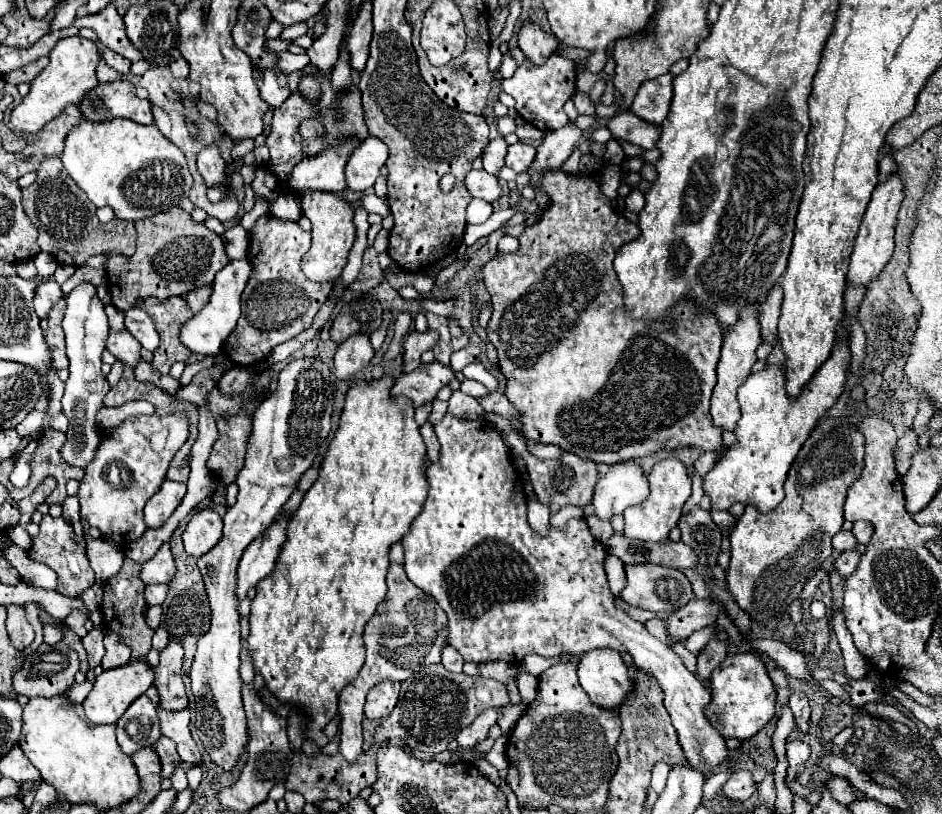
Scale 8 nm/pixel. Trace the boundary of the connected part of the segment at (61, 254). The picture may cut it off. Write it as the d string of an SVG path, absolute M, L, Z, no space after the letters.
M47 157L37 169L37 179L31 187L23 189L23 209L25 215L31 219L31 223L39 231L39 247L51 255L63 265L79 267L89 257L101 255L105 251L119 253L125 257L131 257L135 251L135 225L129 221L113 219L107 225L103 225L97 215L93 203L89 203L87 195L65 175L65 167L61 167L59 157Z

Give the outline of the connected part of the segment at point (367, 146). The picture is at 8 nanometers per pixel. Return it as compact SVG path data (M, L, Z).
M367 137L349 157L345 167L347 187L351 191L367 191L379 177L379 169L385 165L389 153L387 145L377 137Z

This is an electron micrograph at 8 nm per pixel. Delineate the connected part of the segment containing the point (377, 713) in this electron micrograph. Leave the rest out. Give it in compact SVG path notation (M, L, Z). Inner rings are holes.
M383 681L375 685L367 693L367 703L365 703L365 717L371 721L381 721L393 707L397 705L399 699L399 683L397 681Z

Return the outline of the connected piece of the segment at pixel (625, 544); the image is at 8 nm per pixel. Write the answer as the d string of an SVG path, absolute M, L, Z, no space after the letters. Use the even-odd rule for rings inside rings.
M615 533L609 537L605 547L625 565L655 563L671 569L689 569L697 563L697 555L687 545L671 539L665 539L665 543L641 543Z

